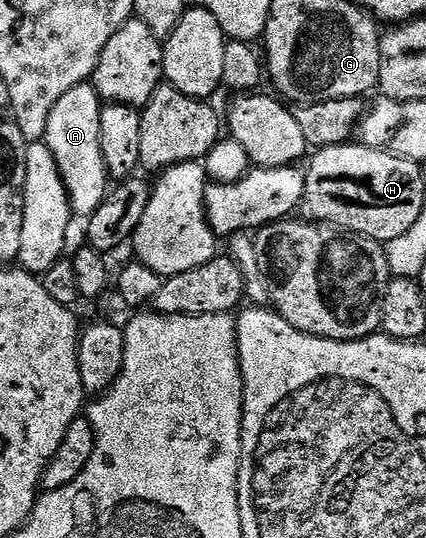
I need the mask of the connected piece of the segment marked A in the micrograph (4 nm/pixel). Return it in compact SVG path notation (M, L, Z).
M87 82L79 84L56 102L44 132L44 141L53 153L70 195L72 211L82 218L89 218L95 212L109 188L107 167L100 148L100 107L101 100L94 87Z

